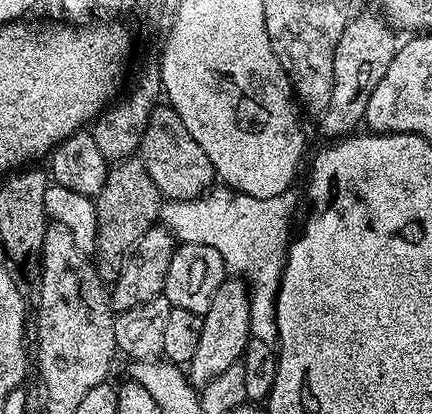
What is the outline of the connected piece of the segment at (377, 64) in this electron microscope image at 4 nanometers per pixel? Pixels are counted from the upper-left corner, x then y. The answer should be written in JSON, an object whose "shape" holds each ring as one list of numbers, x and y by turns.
{"shape":[[354,16,333,54,333,95,329,98,329,106,325,106,323,115,317,120,320,130,331,136,327,138,346,138,358,129,355,128,358,124,364,123,369,97,373,90,377,90,377,82,385,78,385,70,389,70,389,62,393,62,395,57,396,33,386,20,375,16]]}

